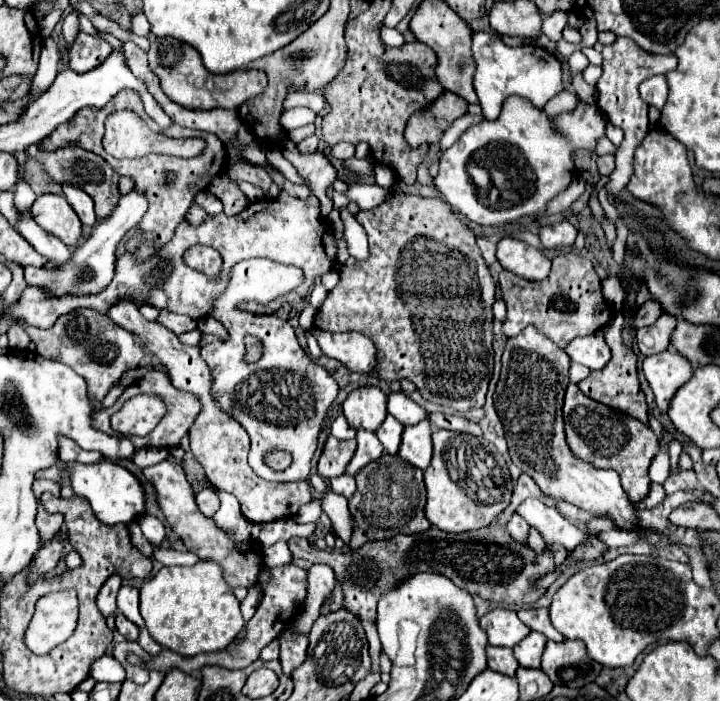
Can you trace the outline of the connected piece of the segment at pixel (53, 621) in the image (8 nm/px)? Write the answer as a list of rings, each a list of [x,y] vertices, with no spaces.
[[[63,590],[63,592],[53,592],[43,596],[37,602],[33,620],[25,632],[25,644],[35,652],[35,654],[47,654],[53,646],[65,642],[75,630],[77,624],[77,594],[73,590]]]

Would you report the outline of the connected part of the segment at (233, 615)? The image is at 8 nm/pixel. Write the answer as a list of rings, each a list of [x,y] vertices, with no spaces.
[[[199,560],[191,568],[161,568],[155,578],[149,578],[141,586],[139,599],[140,613],[151,638],[181,656],[223,650],[245,626],[239,600],[223,580],[223,572],[215,562]]]

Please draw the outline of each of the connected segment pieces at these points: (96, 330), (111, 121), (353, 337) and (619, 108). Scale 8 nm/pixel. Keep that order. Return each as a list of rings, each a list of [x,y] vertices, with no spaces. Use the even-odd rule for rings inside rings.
[[[89,308],[73,310],[65,316],[59,316],[57,322],[47,330],[41,330],[37,326],[25,326],[25,322],[17,324],[35,342],[39,356],[67,364],[77,374],[85,376],[85,380],[89,382],[89,396],[95,396],[97,400],[103,400],[113,382],[117,382],[125,370],[137,368],[143,358],[143,350],[135,342],[135,336],[131,332],[117,326],[107,314],[99,314]]]
[[[119,110],[111,114],[105,120],[105,138],[103,138],[103,148],[113,156],[113,158],[145,158],[145,154],[171,154],[171,156],[181,156],[181,158],[191,158],[203,152],[205,142],[199,138],[169,138],[165,134],[153,132],[135,112],[131,110]]]
[[[313,328],[313,336],[325,356],[339,360],[353,372],[369,372],[375,368],[375,344],[361,332],[325,334]]]
[[[617,38],[613,44],[605,46],[605,44],[595,44],[595,50],[601,52],[603,56],[603,74],[597,82],[597,90],[599,90],[599,98],[597,98],[597,106],[605,112],[607,120],[615,126],[619,126],[625,132],[625,138],[621,142],[621,146],[617,148],[617,166],[615,170],[609,174],[609,182],[603,186],[607,190],[609,196],[617,196],[623,186],[629,182],[631,174],[633,174],[633,152],[635,148],[643,142],[649,124],[647,118],[647,102],[639,96],[639,84],[645,78],[651,78],[655,74],[667,74],[669,70],[673,70],[677,66],[677,58],[675,56],[657,56],[657,54],[647,54],[643,52],[633,40],[629,38]]]

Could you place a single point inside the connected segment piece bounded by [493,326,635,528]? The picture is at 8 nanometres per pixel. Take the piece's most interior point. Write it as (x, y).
(529, 397)

